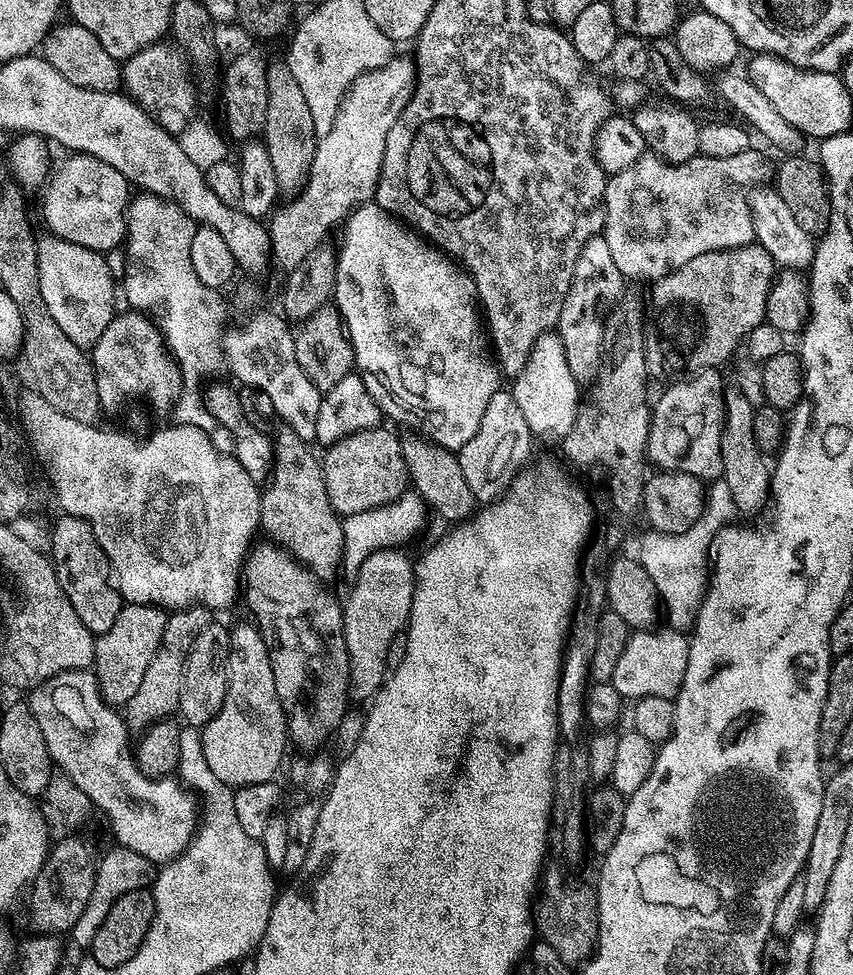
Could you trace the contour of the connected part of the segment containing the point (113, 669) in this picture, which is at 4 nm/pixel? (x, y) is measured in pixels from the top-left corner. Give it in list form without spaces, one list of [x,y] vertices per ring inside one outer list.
[[[125,603],[114,626],[96,636],[94,671],[100,687],[100,697],[113,706],[127,706],[134,690],[142,683],[146,666],[160,645],[162,630],[169,613],[154,604]]]

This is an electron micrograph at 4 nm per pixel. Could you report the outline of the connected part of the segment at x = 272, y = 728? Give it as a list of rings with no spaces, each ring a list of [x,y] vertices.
[[[247,623],[233,627],[228,633],[225,698],[214,718],[199,729],[206,766],[233,790],[275,781],[280,763],[281,768],[285,763],[284,747],[290,744],[288,719],[278,702],[278,690],[274,690],[274,670],[270,670],[264,635],[255,623]]]

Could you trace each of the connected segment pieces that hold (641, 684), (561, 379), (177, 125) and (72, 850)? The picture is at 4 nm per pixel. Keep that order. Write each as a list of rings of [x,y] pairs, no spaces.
[[[653,626],[633,631],[626,648],[614,665],[610,683],[614,690],[628,702],[642,698],[666,698],[672,700],[680,692],[688,661],[689,637],[667,626]]]
[[[555,331],[544,332],[530,350],[526,366],[511,381],[510,391],[514,402],[522,409],[526,417],[526,426],[530,426],[537,441],[555,440],[560,442],[576,424],[576,413],[582,406],[579,400],[581,385],[570,374],[566,363],[566,350],[562,350],[562,338]]]
[[[164,43],[152,44],[149,48],[144,48],[130,59],[123,61],[122,80],[126,85],[128,96],[148,113],[158,114],[159,124],[166,131],[179,134],[197,115],[196,88],[188,77],[188,72],[190,73],[188,57],[176,47],[175,43]]]
[[[73,834],[61,836],[48,849],[48,856],[44,859],[44,865],[38,870],[35,880],[30,885],[32,901],[28,904],[28,912],[32,915],[32,924],[37,933],[40,934],[64,934],[71,933],[74,922],[86,910],[86,902],[90,900],[90,890],[96,877],[97,861],[92,860],[92,848],[83,840],[83,835]]]

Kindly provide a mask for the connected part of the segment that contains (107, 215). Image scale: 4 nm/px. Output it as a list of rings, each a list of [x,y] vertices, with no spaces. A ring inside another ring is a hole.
[[[72,154],[68,157],[70,157],[69,160],[57,172],[55,169],[51,173],[50,179],[43,189],[43,192],[45,191],[44,220],[48,223],[49,230],[52,231],[51,235],[64,240],[76,241],[98,253],[108,254],[111,248],[118,247],[119,249],[125,239],[126,213],[130,203],[130,195],[128,196],[130,183],[118,170],[96,157],[83,154]]]

